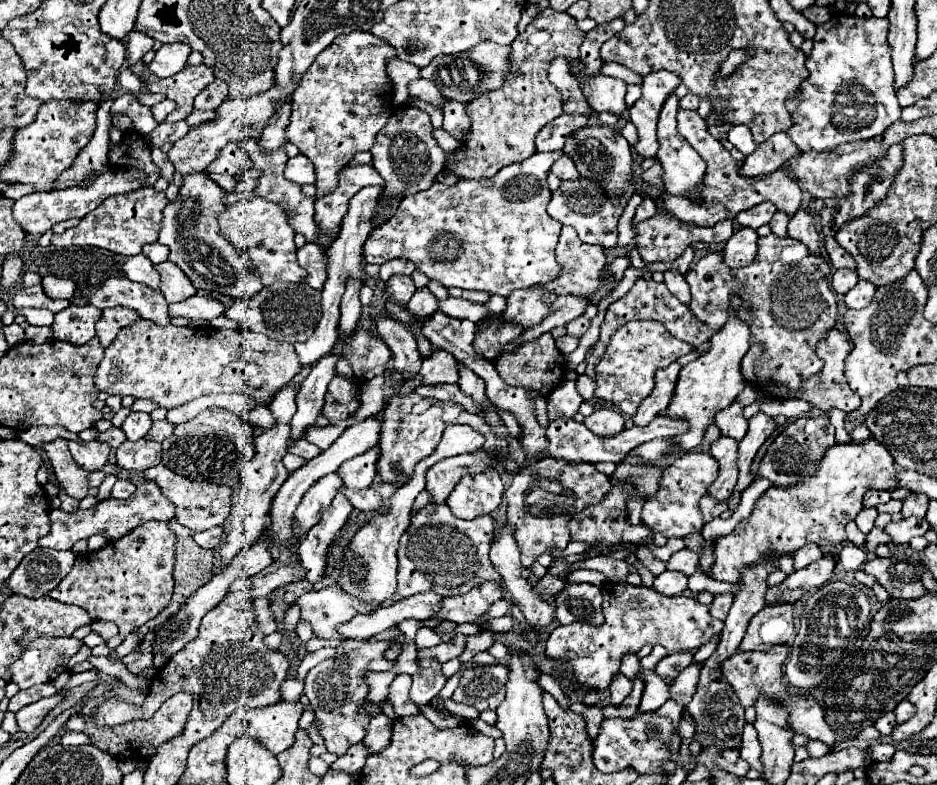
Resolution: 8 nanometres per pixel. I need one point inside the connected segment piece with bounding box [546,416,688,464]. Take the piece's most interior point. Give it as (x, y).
(573, 442)

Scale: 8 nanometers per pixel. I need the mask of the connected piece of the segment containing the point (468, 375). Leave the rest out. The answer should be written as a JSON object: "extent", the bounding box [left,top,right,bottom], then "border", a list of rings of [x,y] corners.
{"extent":[458,364,486,408],"border":[[[458,364],[458,372],[460,372],[460,380],[458,386],[464,394],[468,394],[470,398],[474,398],[474,402],[482,404],[486,408],[486,386],[484,380],[478,380],[478,376],[474,376],[474,372],[470,372],[468,368],[462,368],[462,364]]]}

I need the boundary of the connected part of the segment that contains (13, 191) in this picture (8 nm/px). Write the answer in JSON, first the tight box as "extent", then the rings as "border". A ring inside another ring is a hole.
{"extent":[4,184,34,200],"border":[[[12,184],[12,186],[8,186],[8,190],[4,192],[8,198],[12,198],[12,200],[18,200],[18,198],[22,198],[24,194],[30,194],[30,192],[34,192],[34,188],[30,188],[30,186],[26,186],[26,184]]]}

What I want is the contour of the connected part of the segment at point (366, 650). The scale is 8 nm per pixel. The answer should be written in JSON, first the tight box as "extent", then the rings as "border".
{"extent":[304,638,396,756],"border":[[[396,638],[382,640],[382,642],[344,640],[338,656],[322,660],[318,666],[314,666],[308,672],[304,694],[310,698],[316,718],[324,724],[320,734],[326,740],[328,752],[342,756],[352,744],[358,744],[364,740],[366,726],[370,722],[370,716],[362,716],[362,700],[366,700],[366,696],[370,692],[370,686],[366,684],[366,674],[384,672],[384,670],[392,668],[392,662],[388,662],[384,658],[384,652],[394,642],[396,642]]]}

